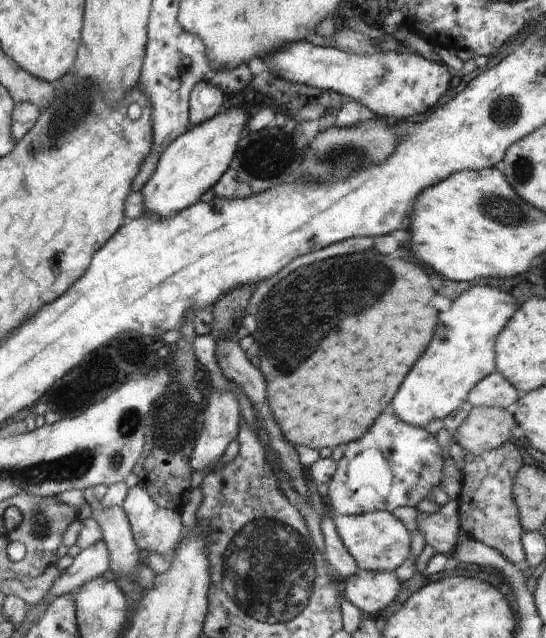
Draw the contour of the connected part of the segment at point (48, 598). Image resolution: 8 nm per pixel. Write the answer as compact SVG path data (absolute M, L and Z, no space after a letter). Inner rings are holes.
M104 540L98 541L88 549L81 549L80 553L73 557L72 565L62 571L62 575L54 581L54 585L46 593L44 599L32 607L37 611L36 619L40 621L40 617L46 613L48 605L56 597L60 597L60 595L75 596L84 583L90 583L106 573L110 569L110 561L110 553L108 553Z

